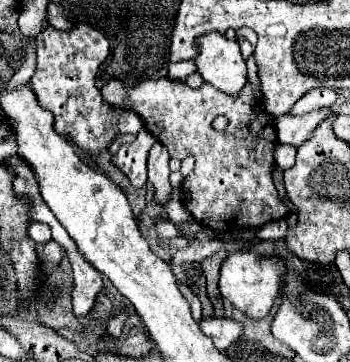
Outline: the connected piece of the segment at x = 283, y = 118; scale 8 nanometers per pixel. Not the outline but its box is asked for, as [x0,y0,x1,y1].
[275,108,329,146]

